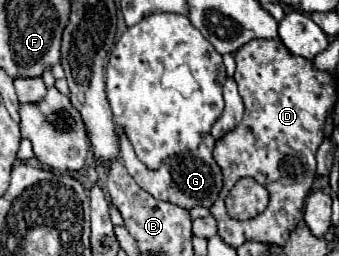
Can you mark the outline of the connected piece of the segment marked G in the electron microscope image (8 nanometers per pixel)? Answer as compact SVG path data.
M115 126L115 132L117 132L117 138L119 138L119 158L121 158L121 162L125 164L129 176L143 190L147 190L151 196L155 196L157 200L173 202L173 204L177 204L177 206L181 206L185 210L191 210L197 204L201 204L205 208L209 208L213 204L213 200L217 198L217 194L221 190L223 176L221 176L221 168L217 166L217 162L211 156L211 150L213 150L213 144L215 144L211 134L203 136L203 142L199 144L199 148L195 152L181 154L181 156L171 156L161 164L161 168L151 170L141 160L137 160L135 152L133 152L133 146L131 146L129 138L125 136L123 128Z

